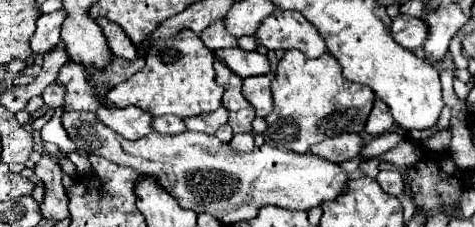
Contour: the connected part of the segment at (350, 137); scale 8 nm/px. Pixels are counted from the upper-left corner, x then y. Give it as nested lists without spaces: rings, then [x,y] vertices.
[[[343,133],[337,137],[325,139],[323,143],[317,143],[309,153],[319,155],[333,163],[343,163],[353,157],[359,157],[361,149],[363,149],[363,139],[359,133]]]

